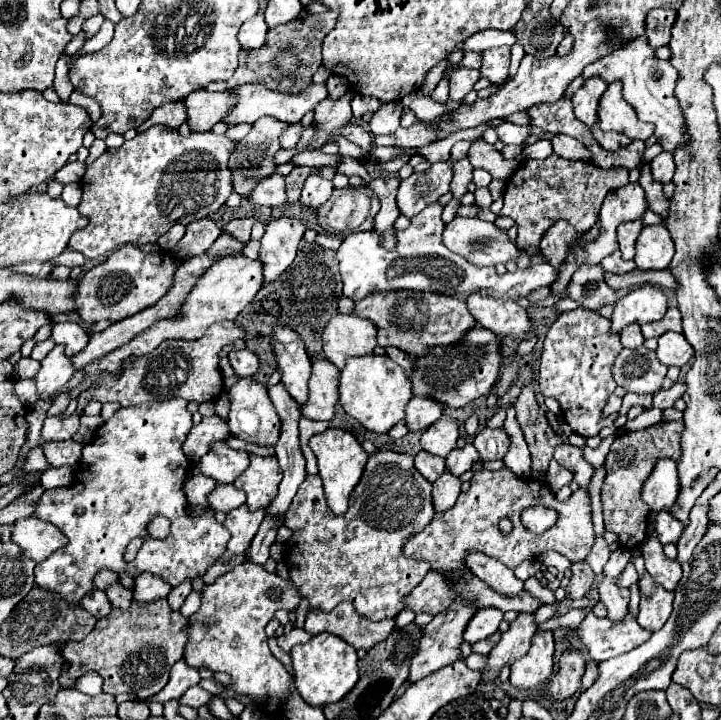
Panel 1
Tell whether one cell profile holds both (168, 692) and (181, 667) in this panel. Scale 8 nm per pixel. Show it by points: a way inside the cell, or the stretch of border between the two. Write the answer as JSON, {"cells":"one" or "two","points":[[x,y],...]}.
{"cells":"one","points":[[175,680]]}

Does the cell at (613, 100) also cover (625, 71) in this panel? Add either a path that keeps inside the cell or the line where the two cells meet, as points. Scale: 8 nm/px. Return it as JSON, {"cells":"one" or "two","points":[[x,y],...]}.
{"cells":"two","points":[[608,84],[618,80],[622,81],[622,92],[625,101],[628,101],[629,105],[634,107],[634,112],[637,112],[641,121],[647,122]]}

